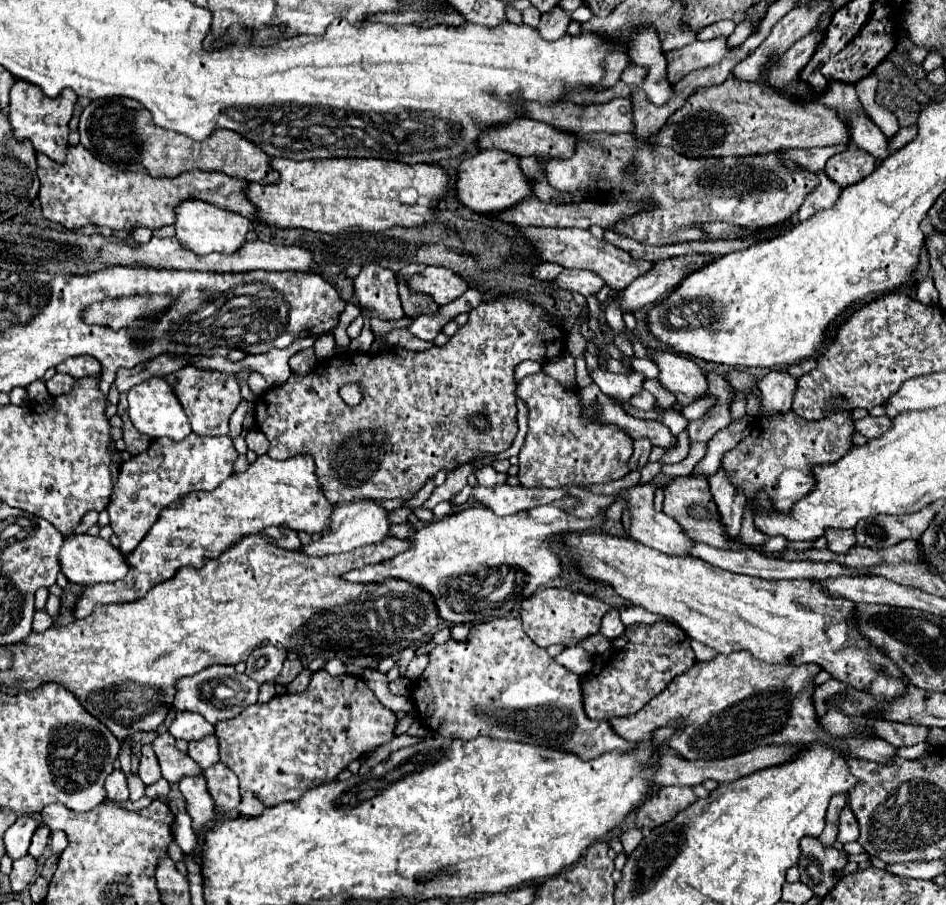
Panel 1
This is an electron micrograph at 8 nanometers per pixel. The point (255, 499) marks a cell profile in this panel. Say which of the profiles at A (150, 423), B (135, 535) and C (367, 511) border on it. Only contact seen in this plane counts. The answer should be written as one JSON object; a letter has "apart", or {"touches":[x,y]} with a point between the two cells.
{"A":"apart","B":{"touches":[173,504]},"C":{"touches":[329,519]}}

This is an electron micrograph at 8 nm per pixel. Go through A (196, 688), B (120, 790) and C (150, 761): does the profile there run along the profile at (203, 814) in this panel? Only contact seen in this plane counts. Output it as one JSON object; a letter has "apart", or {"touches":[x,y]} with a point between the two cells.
{"A":"apart","B":"apart","C":"apart"}

